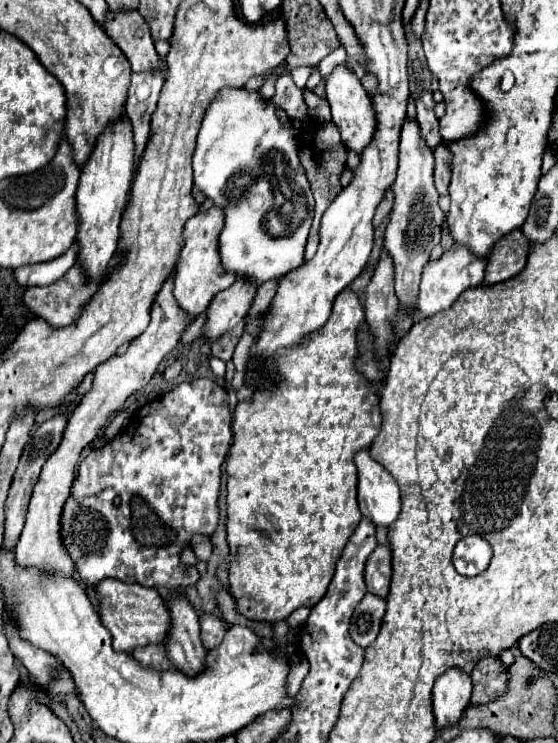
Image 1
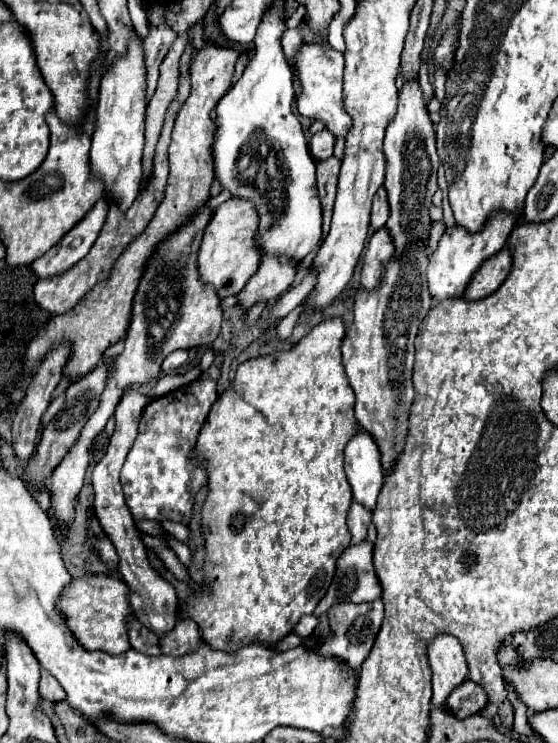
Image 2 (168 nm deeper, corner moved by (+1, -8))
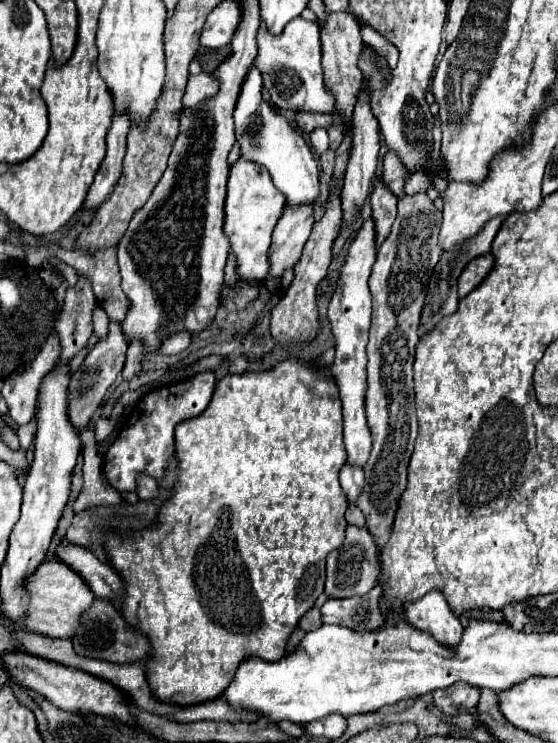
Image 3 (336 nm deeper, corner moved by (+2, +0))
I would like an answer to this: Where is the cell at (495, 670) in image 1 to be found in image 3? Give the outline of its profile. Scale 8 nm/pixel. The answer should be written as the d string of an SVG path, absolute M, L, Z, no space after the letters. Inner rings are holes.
M456 682L450 688L436 690L432 694L432 702L444 716L458 716L472 710L478 704L478 696L480 696L478 688L466 682Z

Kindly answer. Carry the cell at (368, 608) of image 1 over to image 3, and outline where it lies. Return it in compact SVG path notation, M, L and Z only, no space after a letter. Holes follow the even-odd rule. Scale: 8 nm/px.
M382 584L376 586L362 596L346 598L346 600L328 600L322 606L322 622L324 624L340 624L350 626L352 630L376 630L384 624L386 614L382 610Z

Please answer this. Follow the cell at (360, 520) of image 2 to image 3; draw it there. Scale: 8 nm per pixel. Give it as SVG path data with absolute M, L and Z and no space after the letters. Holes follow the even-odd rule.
M344 462L340 468L340 484L348 496L348 502L354 504L364 486L364 470L360 466L350 466L350 462Z

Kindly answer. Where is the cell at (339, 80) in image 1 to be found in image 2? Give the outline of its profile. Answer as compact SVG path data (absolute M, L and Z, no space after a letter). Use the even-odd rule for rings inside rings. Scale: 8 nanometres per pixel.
M303 44L297 58L299 80L303 84L303 94L297 98L297 110L301 116L321 120L327 130L335 136L345 138L351 130L353 118L343 108L343 54L333 50L331 46L323 48L317 44Z

